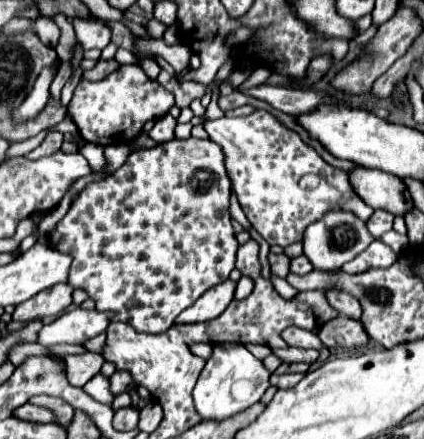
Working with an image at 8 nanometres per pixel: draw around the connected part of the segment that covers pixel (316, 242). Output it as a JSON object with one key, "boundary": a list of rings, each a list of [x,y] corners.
{"boundary":[[[330,211],[320,221],[312,223],[306,229],[302,245],[304,245],[304,255],[310,259],[314,269],[332,271],[332,269],[340,269],[346,261],[362,253],[372,241],[374,237],[368,233],[364,221],[360,221],[358,217],[352,217],[352,213],[346,213],[346,211]]]}

